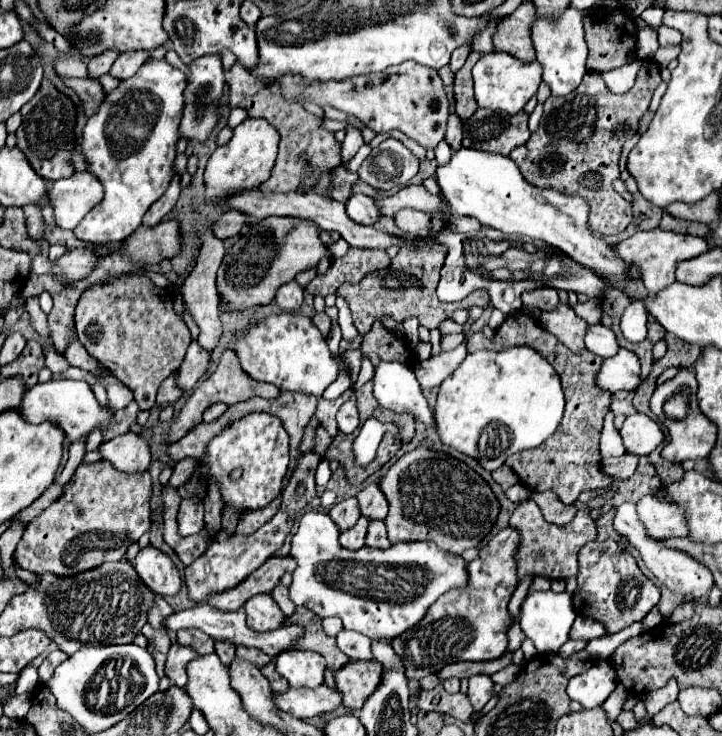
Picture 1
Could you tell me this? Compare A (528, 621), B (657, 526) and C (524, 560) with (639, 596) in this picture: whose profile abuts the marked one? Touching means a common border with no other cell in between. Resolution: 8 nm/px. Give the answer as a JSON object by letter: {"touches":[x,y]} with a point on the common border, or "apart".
{"A":{"touches":[573,605]},"B":"apart","C":{"touches":[577,555]}}

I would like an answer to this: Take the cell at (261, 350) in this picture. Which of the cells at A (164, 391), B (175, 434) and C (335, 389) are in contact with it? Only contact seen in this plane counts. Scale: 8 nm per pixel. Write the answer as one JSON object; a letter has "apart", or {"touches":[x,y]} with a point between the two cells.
{"A":"apart","B":{"touches":[248,374]},"C":{"touches":[338,373]}}

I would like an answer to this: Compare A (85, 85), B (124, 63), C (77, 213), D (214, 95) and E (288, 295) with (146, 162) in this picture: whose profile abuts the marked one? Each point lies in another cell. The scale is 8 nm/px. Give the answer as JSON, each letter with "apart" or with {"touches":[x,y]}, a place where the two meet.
{"A":{"touches":[98,107]},"B":{"touches":[136,71]},"C":{"touches":[95,204]},"D":{"touches":[183,108]},"E":"apart"}

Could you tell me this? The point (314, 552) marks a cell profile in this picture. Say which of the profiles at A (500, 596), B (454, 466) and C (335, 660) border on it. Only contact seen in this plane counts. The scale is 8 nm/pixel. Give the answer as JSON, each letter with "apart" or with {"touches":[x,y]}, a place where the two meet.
{"A":{"touches":[439,598]},"B":{"touches":[428,541]},"C":{"touches":[310,610]}}

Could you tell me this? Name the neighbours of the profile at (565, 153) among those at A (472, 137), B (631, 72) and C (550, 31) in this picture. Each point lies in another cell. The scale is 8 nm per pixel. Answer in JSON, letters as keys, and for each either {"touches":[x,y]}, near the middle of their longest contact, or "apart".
{"A":{"touches":[520,145]},"B":{"touches":[623,92]},"C":{"touches":[573,90]}}

